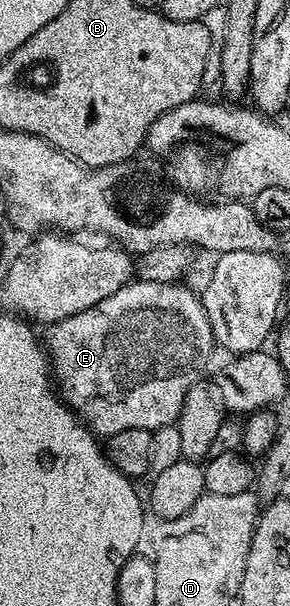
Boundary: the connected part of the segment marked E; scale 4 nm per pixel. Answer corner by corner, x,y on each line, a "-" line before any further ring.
130,281
126,287
119,289
119,293
111,293
107,301
99,301
99,305
91,305
91,309
83,309
83,313
75,313
66,319
60,319
58,323
52,324
49,331
43,335
43,346
49,356
49,365
52,378
55,380
56,390
60,398
73,411
73,414
98,437
108,437
115,433
123,433
123,429
147,429
155,432
163,426
176,424
183,409
183,401
187,393
202,378
201,367
209,363
209,354
215,351
213,341
213,330
211,321
207,321
207,313
203,309
200,298
192,295
187,288
181,287
180,282
176,283
144,283

